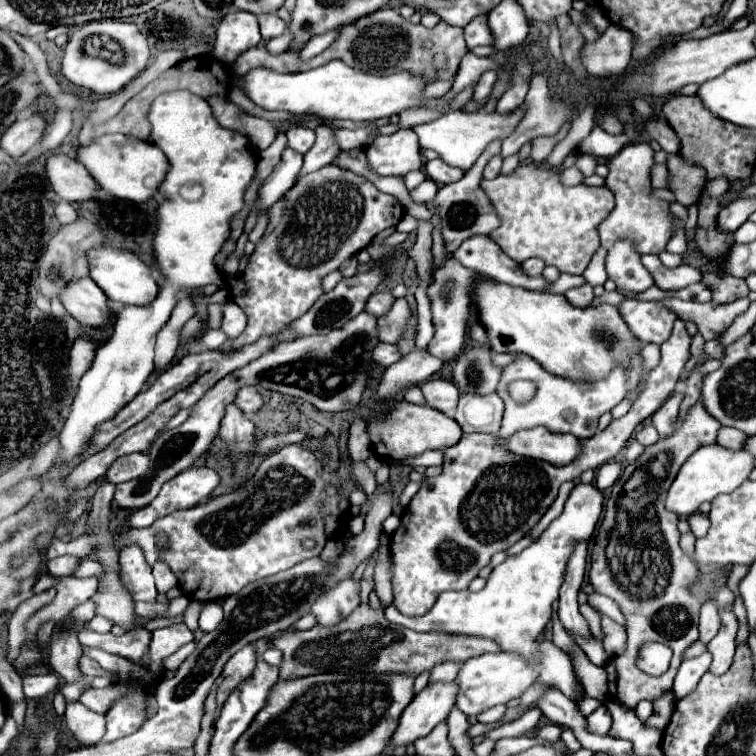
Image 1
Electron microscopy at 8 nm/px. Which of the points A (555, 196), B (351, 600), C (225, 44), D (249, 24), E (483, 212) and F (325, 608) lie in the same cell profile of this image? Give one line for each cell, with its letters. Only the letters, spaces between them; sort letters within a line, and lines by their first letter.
A
B F
C D
E

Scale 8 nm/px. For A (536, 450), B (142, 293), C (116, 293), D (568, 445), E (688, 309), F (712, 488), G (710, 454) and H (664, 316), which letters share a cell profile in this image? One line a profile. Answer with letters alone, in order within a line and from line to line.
A D
B C
E
F G
H

